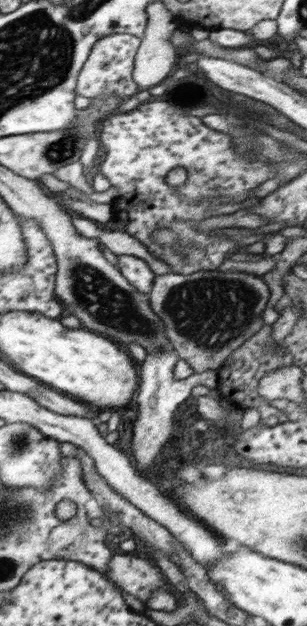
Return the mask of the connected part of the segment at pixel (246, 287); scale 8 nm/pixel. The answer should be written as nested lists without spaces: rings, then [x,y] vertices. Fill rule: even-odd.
[[[217,269],[196,271],[188,275],[174,273],[158,275],[148,294],[150,306],[166,326],[167,338],[171,340],[179,358],[184,359],[194,369],[194,374],[208,370],[217,371],[234,350],[238,350],[265,328],[263,314],[270,297],[270,288],[262,276],[246,271],[223,272]]]

